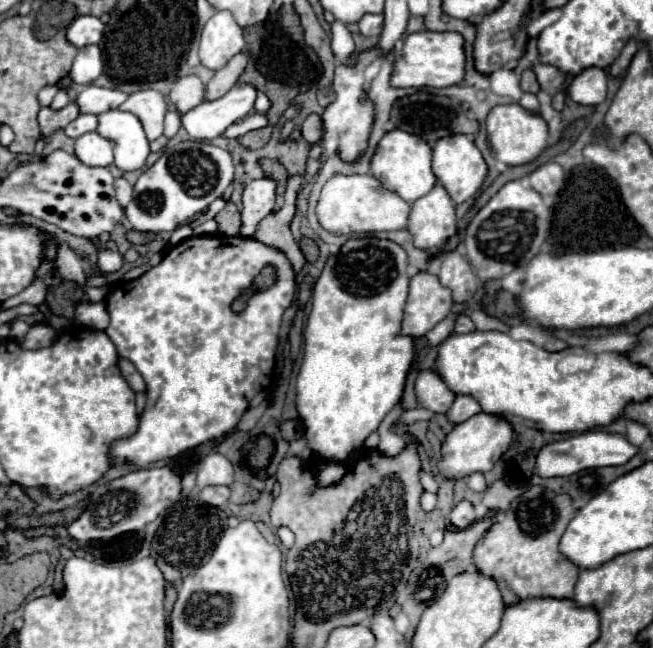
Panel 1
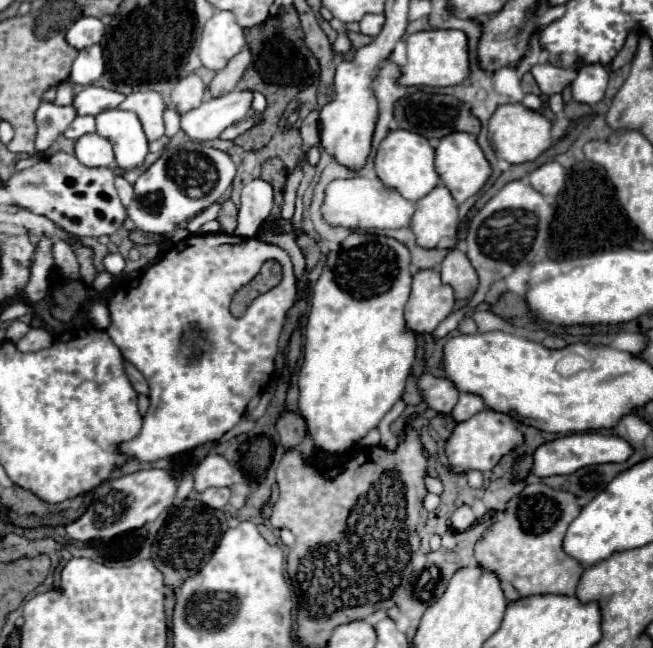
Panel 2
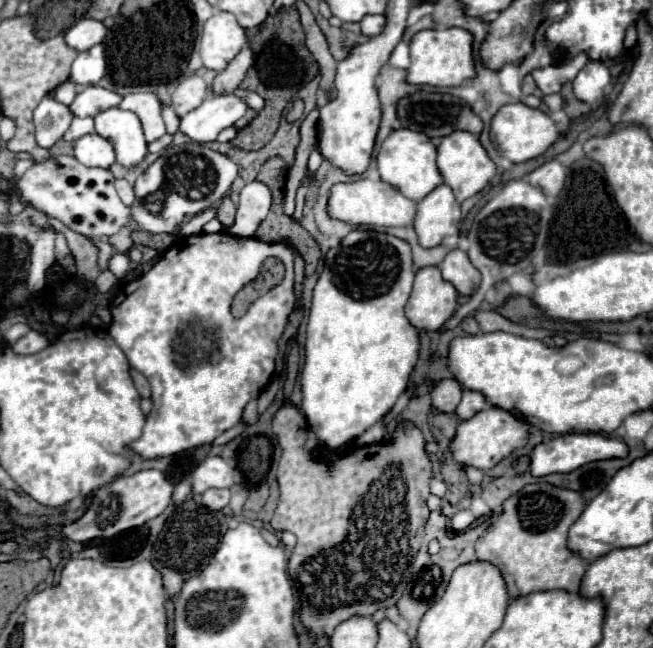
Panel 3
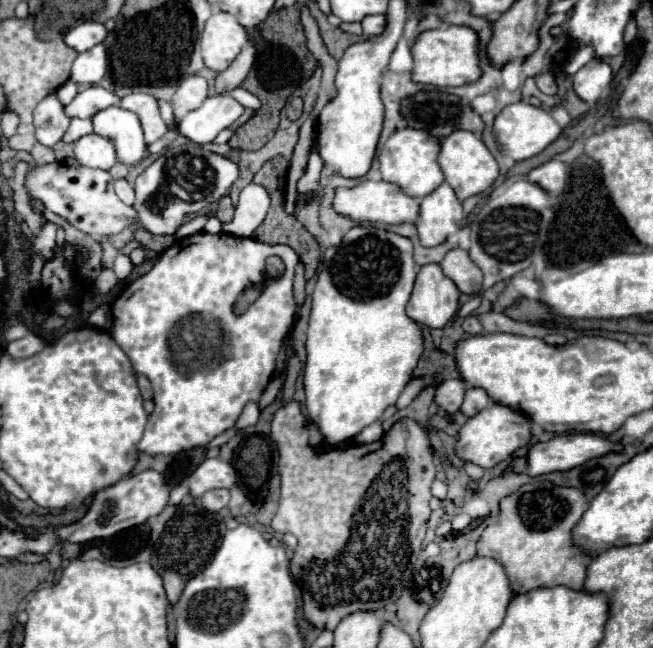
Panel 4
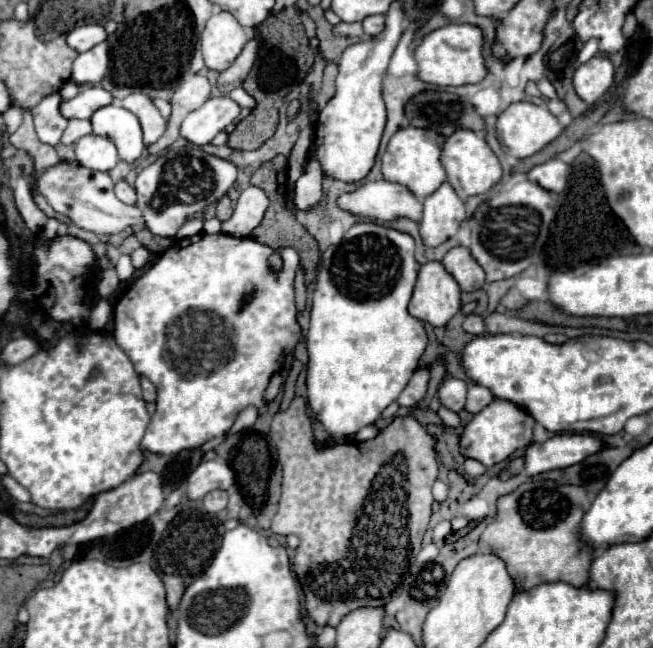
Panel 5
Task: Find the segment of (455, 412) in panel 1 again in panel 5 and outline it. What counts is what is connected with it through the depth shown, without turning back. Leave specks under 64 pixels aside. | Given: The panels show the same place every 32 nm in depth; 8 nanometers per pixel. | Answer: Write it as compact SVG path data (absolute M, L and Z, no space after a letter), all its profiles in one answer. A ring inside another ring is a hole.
M470 384L468 386L468 400L466 400L466 410L472 414L478 414L482 408L486 408L494 400L494 394L490 388L480 386L480 384Z

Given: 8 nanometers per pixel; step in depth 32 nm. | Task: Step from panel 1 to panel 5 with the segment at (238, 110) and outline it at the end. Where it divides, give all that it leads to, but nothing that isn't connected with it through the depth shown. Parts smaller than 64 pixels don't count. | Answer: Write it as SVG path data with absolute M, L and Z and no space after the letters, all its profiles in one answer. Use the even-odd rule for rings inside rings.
M230 96L206 100L202 108L190 112L180 128L180 136L196 146L208 144L218 132L230 126L240 114L240 106Z

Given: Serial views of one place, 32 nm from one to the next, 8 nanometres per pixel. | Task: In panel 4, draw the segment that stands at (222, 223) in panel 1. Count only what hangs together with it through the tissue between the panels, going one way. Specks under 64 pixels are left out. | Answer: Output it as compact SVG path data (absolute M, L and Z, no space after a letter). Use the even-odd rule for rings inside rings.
M224 196L218 204L218 212L216 216L222 220L222 222L228 222L230 216L232 216L232 202L230 202L230 196Z

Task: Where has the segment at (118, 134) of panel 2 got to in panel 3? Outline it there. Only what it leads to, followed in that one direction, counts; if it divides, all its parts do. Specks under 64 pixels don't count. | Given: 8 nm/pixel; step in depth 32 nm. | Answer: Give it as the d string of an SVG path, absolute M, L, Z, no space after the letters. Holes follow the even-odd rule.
M108 108L94 116L96 134L110 140L116 152L116 160L130 168L142 162L146 156L146 140L140 126L140 120L134 112L122 108Z

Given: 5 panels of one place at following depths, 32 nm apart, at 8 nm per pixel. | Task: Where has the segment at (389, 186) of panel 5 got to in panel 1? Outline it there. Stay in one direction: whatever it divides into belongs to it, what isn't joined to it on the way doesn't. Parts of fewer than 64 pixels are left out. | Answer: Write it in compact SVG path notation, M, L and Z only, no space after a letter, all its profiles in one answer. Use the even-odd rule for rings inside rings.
M334 176L322 188L316 214L320 224L336 234L366 236L380 230L400 230L406 228L412 204L402 200L396 192L386 190L374 176Z

